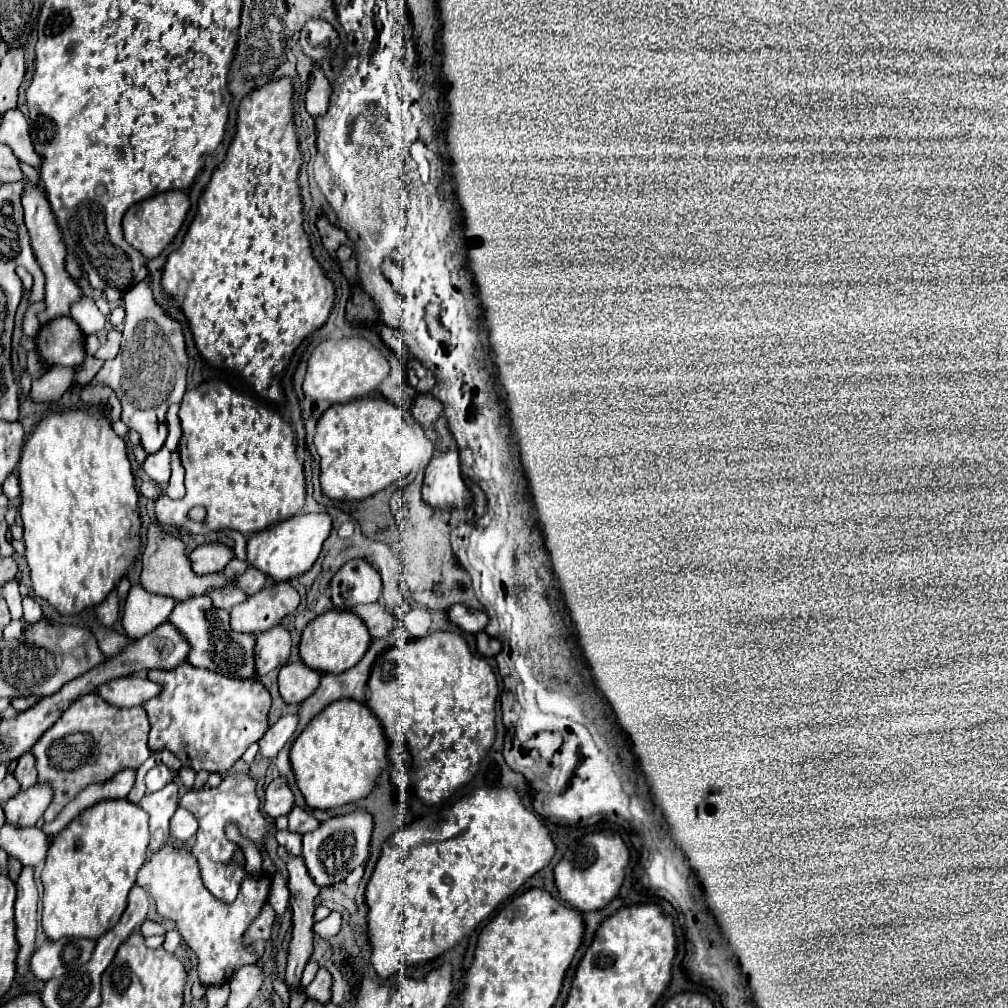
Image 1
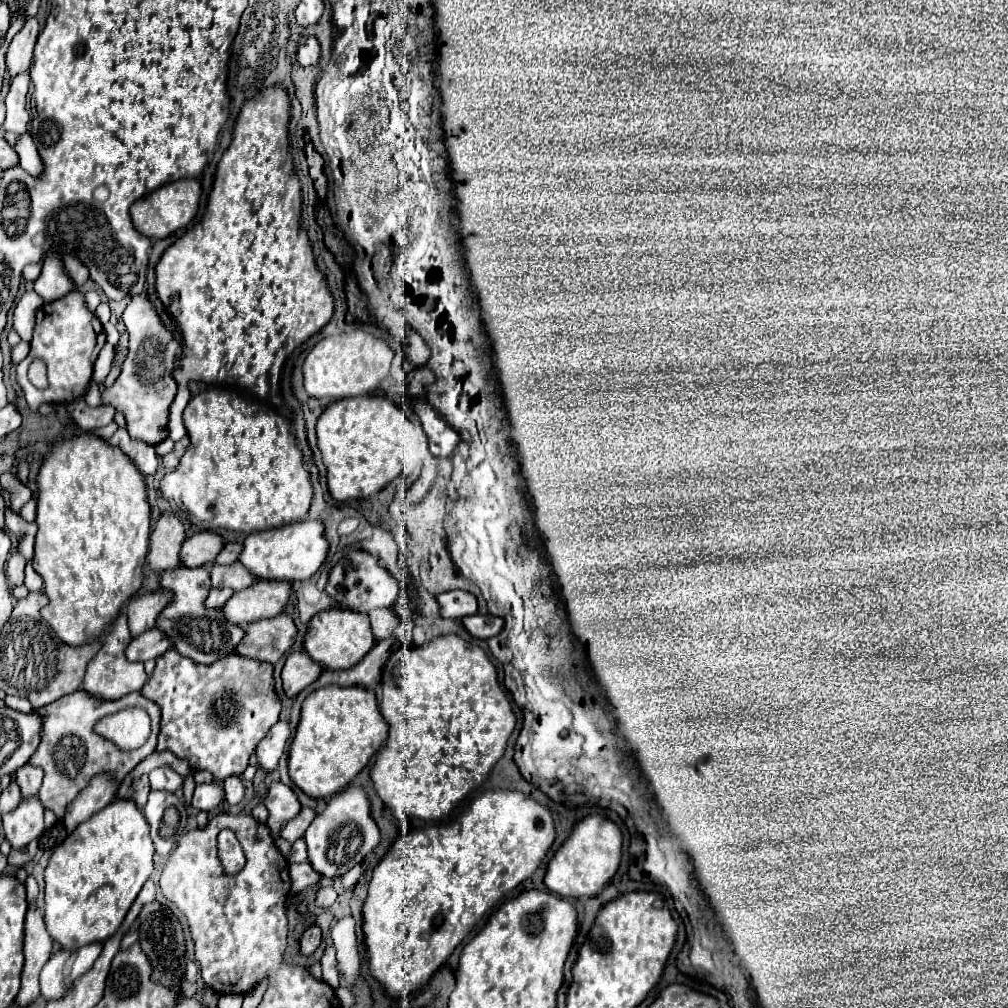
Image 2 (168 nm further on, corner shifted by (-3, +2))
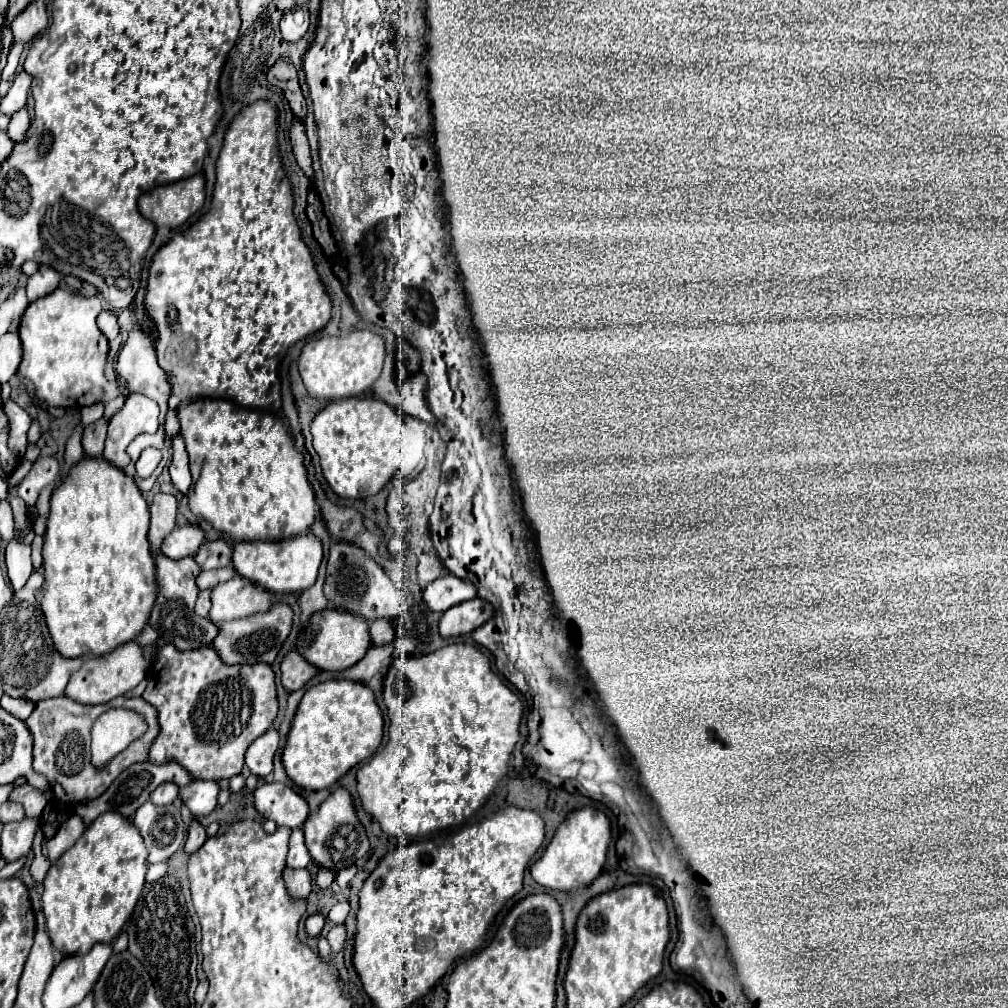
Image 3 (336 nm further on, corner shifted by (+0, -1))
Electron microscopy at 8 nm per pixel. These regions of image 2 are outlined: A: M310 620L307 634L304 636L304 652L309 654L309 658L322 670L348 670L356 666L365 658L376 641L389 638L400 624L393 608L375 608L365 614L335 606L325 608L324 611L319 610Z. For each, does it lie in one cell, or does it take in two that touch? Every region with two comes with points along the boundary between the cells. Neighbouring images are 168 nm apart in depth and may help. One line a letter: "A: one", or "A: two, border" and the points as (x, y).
A: two, border (367, 614), (371, 634), (376, 640)

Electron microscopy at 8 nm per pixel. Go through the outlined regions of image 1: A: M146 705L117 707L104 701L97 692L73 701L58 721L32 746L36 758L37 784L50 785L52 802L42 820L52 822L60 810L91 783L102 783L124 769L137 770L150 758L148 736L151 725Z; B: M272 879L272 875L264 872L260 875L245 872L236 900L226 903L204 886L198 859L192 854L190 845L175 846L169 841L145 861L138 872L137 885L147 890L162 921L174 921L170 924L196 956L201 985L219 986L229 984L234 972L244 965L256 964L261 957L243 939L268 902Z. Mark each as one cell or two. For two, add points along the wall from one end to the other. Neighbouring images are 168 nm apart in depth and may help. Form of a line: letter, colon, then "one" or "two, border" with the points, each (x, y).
A: one
B: one

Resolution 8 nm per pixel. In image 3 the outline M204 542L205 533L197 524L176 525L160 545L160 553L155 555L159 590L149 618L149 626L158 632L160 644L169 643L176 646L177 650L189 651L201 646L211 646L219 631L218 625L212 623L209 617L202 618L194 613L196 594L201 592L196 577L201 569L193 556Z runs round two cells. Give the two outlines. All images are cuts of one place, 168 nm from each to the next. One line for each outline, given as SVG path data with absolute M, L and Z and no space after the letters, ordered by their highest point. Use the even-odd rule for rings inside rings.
M196 524L176 525L160 545L160 553L173 560L193 557L205 542L205 533Z
M159 553L155 555L155 566L159 590L149 618L149 626L158 632L160 644L169 643L182 651L211 646L218 634L218 625L212 623L209 617L202 618L194 613L196 594L201 592L196 582L196 577L201 571L197 562L193 557L173 560Z

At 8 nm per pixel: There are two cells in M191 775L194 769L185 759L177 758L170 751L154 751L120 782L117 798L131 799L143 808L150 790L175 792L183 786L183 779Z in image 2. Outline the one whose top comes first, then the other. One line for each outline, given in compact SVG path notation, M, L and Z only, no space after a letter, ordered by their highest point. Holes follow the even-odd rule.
M154 751L120 782L117 798L131 799L140 808L145 807L150 792L149 772L161 766L171 767L184 778L194 775L194 769L185 759L177 758L177 755L170 753L170 751Z
M161 766L149 772L150 790L175 792L183 786L183 779L169 766Z

